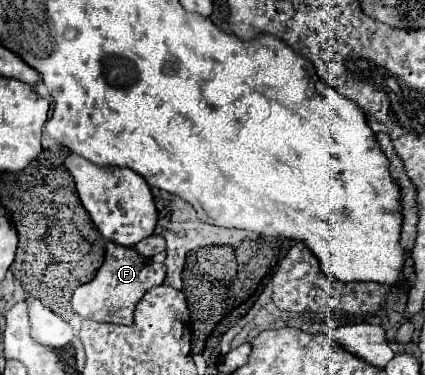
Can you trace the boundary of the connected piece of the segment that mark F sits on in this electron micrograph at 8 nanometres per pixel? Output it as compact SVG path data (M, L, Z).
M107 243L107 253L105 253L103 265L99 267L97 275L89 283L83 283L73 291L71 307L75 313L79 313L85 319L129 325L129 323L133 323L135 305L141 301L141 297L151 287L161 285L163 279L165 279L163 263L155 263L151 259L137 255L137 251L133 247L121 247L117 243Z

